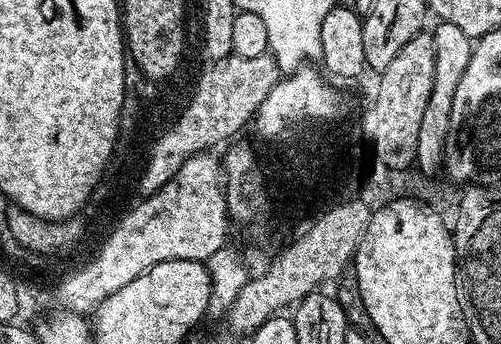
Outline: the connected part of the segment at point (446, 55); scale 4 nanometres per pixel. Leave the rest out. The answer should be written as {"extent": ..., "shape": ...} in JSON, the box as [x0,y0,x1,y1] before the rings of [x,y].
{"extent":[416,21,475,175],"shape":[[[438,21],[433,26],[434,50],[436,51],[436,79],[432,79],[432,95],[428,95],[428,108],[424,110],[424,119],[420,122],[420,143],[416,145],[416,169],[427,175],[441,170],[445,162],[446,142],[451,140],[453,96],[459,86],[464,71],[468,68],[469,60],[472,59],[475,42],[460,27],[447,21]]]}

